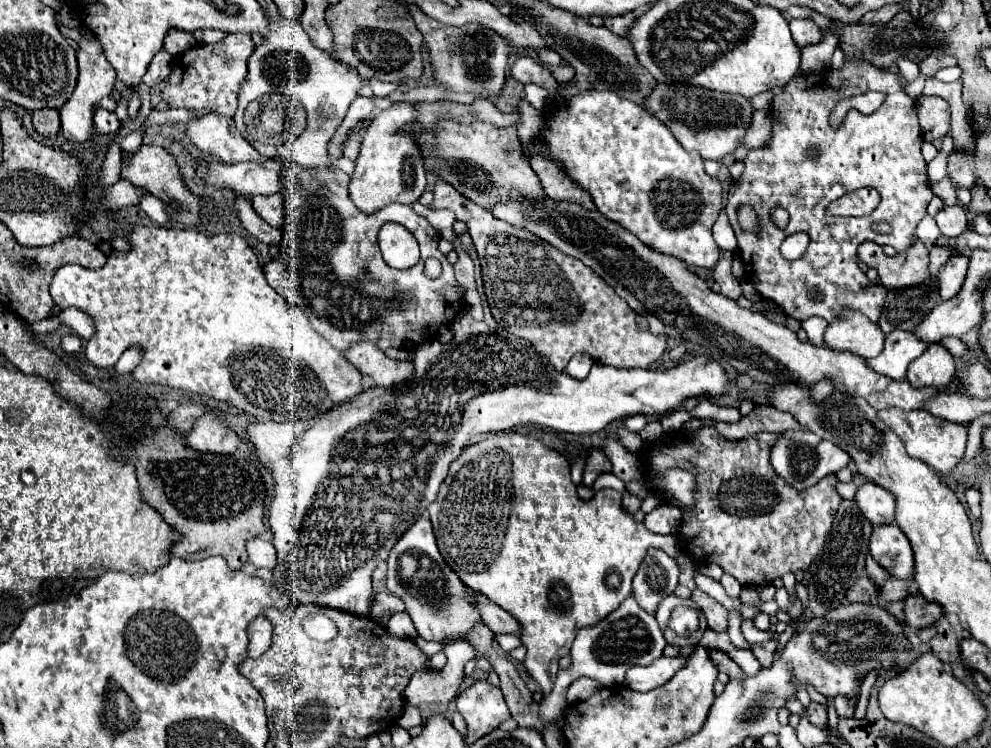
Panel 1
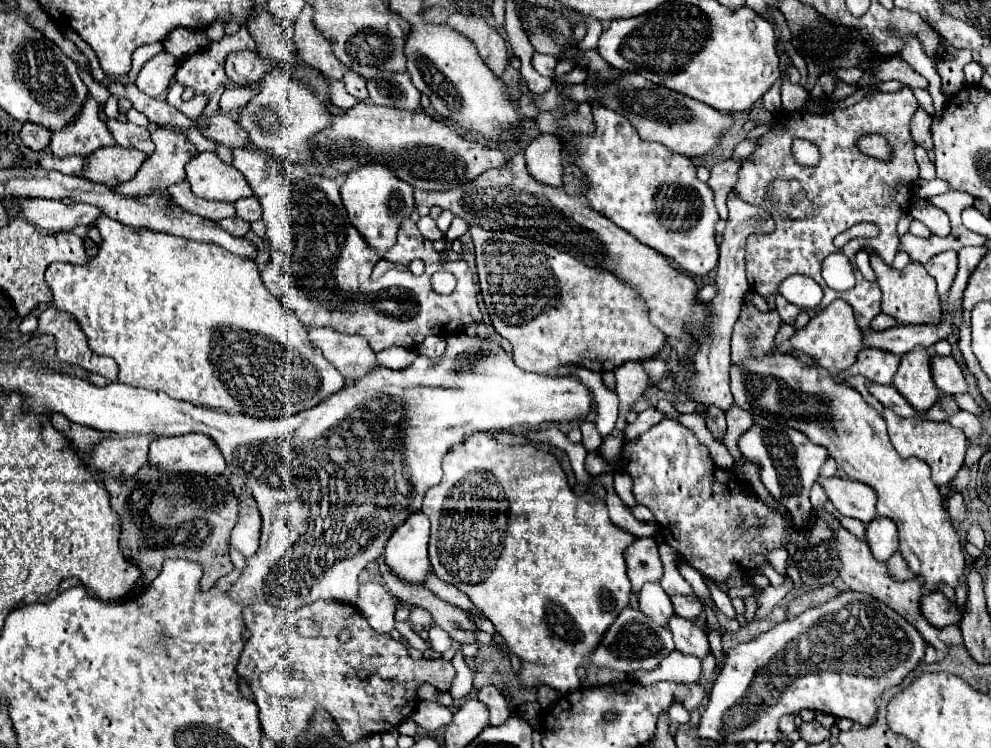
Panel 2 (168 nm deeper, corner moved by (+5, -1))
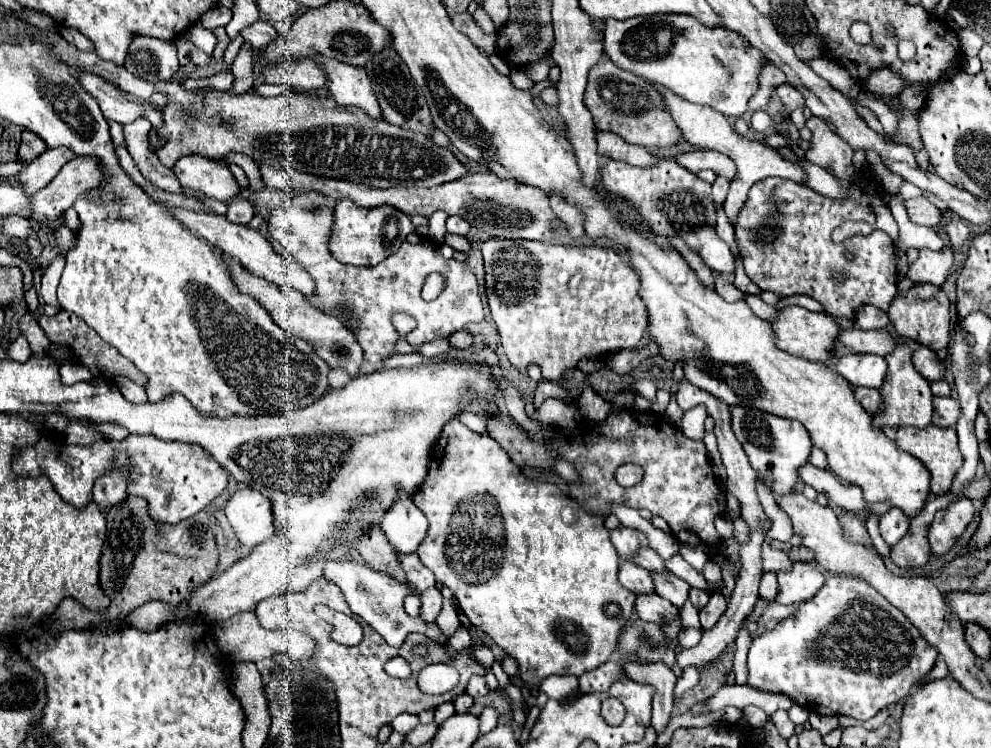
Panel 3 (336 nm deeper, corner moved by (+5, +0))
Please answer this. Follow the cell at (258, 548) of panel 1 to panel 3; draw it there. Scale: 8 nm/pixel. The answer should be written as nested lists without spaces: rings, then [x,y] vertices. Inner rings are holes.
[[[237,490],[227,502],[225,514],[237,538],[249,550],[275,534],[271,500],[255,490]]]

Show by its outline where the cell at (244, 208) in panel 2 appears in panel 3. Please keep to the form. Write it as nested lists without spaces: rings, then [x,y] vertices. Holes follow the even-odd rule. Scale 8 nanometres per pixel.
[[[235,196],[229,204],[229,210],[227,210],[227,220],[235,222],[235,224],[247,224],[253,216],[255,216],[255,210],[253,210],[253,204],[241,196]]]

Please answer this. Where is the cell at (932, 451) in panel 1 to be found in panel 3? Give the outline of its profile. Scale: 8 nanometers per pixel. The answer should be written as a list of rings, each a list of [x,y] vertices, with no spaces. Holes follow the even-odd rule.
[[[929,424],[927,428],[913,428],[913,426],[899,426],[897,428],[897,438],[895,438],[897,446],[903,452],[909,452],[911,456],[919,458],[925,468],[931,472],[931,492],[933,494],[947,494],[947,490],[951,488],[951,480],[955,476],[955,472],[959,470],[959,466],[963,464],[961,454],[959,454],[959,446],[957,446],[957,434],[953,428],[939,428],[935,424]]]

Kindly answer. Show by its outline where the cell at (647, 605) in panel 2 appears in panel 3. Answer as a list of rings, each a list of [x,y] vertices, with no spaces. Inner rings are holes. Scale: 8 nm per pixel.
[[[621,562],[619,566],[619,582],[631,590],[635,596],[645,596],[645,594],[653,594],[655,592],[655,584],[653,584],[653,578],[651,574],[633,564],[633,562]]]

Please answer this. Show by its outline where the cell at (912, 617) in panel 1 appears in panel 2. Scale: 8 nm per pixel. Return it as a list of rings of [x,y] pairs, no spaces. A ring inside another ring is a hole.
[[[933,591],[933,593],[925,595],[921,601],[921,611],[939,629],[953,625],[953,623],[959,623],[963,617],[957,603],[951,603],[941,591]]]

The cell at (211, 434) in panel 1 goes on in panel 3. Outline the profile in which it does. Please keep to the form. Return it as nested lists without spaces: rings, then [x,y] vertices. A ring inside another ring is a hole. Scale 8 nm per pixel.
[[[47,432],[39,446],[21,450],[15,458],[15,472],[21,476],[39,476],[47,474],[55,490],[69,500],[73,506],[83,508],[91,500],[91,488],[97,476],[105,474],[111,468],[111,462],[131,468],[129,494],[143,496],[149,500],[149,514],[157,522],[181,522],[195,516],[197,512],[209,508],[209,504],[225,490],[227,472],[215,458],[197,444],[183,442],[165,442],[151,434],[133,436],[115,442],[99,442],[93,446],[67,446],[61,434]]]

